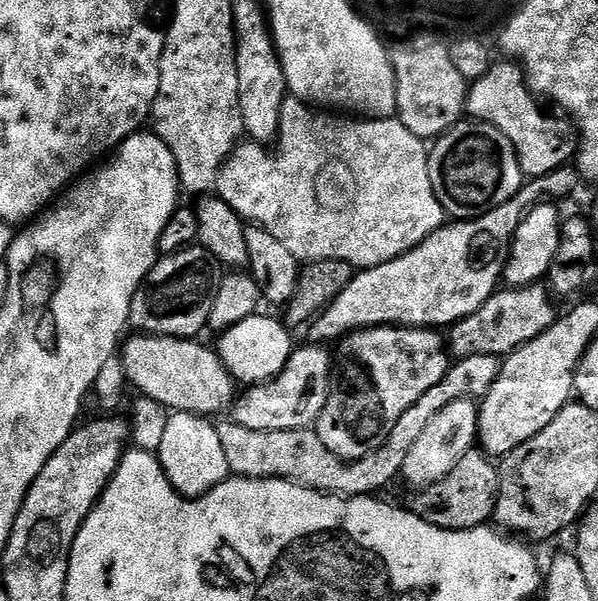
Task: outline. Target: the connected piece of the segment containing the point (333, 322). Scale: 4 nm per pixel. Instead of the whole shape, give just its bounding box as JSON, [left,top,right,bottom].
[310,164,581,344]

